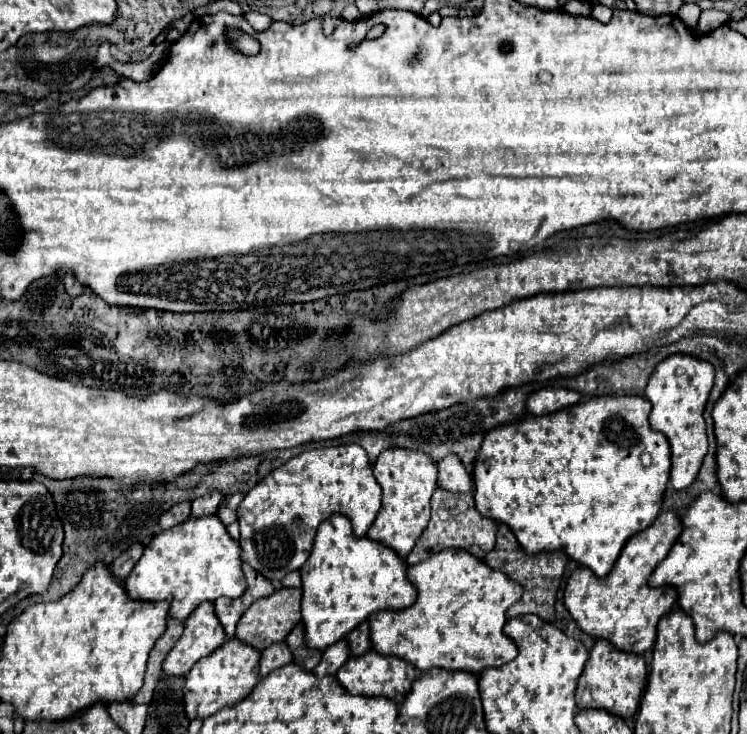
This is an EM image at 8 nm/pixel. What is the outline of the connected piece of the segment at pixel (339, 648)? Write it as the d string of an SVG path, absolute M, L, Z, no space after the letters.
M345 640L341 642L335 642L333 646L325 648L323 650L323 658L319 662L319 666L315 668L315 674L317 676L325 676L325 674L335 674L343 664L345 660L349 658L349 644Z

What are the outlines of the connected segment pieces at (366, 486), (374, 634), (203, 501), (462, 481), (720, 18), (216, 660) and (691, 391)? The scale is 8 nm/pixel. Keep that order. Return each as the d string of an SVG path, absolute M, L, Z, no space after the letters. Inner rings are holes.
M339 444L329 448L305 450L303 454L287 460L283 466L269 472L257 486L253 486L243 502L239 504L239 524L241 524L241 548L243 562L251 564L267 580L283 580L289 572L299 570L311 554L313 538L319 524L331 514L345 514L353 522L357 536L365 536L373 524L381 506L381 488L373 476L371 462L359 444Z
M443 550L425 562L409 566L407 574L413 586L419 590L419 596L415 604L405 610L379 610L369 616L373 650L385 656L403 658L421 672L445 668L479 674L489 666L503 666L517 656L517 644L503 634L503 626L507 622L507 608L521 598L521 586L517 586L517 582L509 582L501 570L489 570L483 560L473 558L473 554L467 554L467 550Z
M215 490L213 494L205 494L201 498L195 498L191 502L191 516L207 516L207 514L215 514L219 508L219 502L223 500L223 494L219 490Z
M449 454L449 458L443 458L439 464L439 478L437 484L449 492L469 492L473 486L473 480L469 476L469 472L465 470L465 466L461 466L461 458L457 458L455 454Z
M711 9L703 11L697 22L701 32L709 32L725 24L729 20L729 15L720 10Z
M239 638L227 640L223 646L213 650L209 656L201 658L187 674L187 682L183 688L187 716L207 718L209 714L215 714L217 710L243 700L259 682L259 674L257 674L259 660L261 660L261 652L255 646L249 646L247 642Z
M673 354L659 362L649 378L649 390L645 388L645 398L649 398L653 410L649 414L651 428L665 434L671 444L671 484L681 490L687 488L701 468L707 454L707 434L703 410L713 386L713 366L701 362L701 358L689 358L689 354Z

